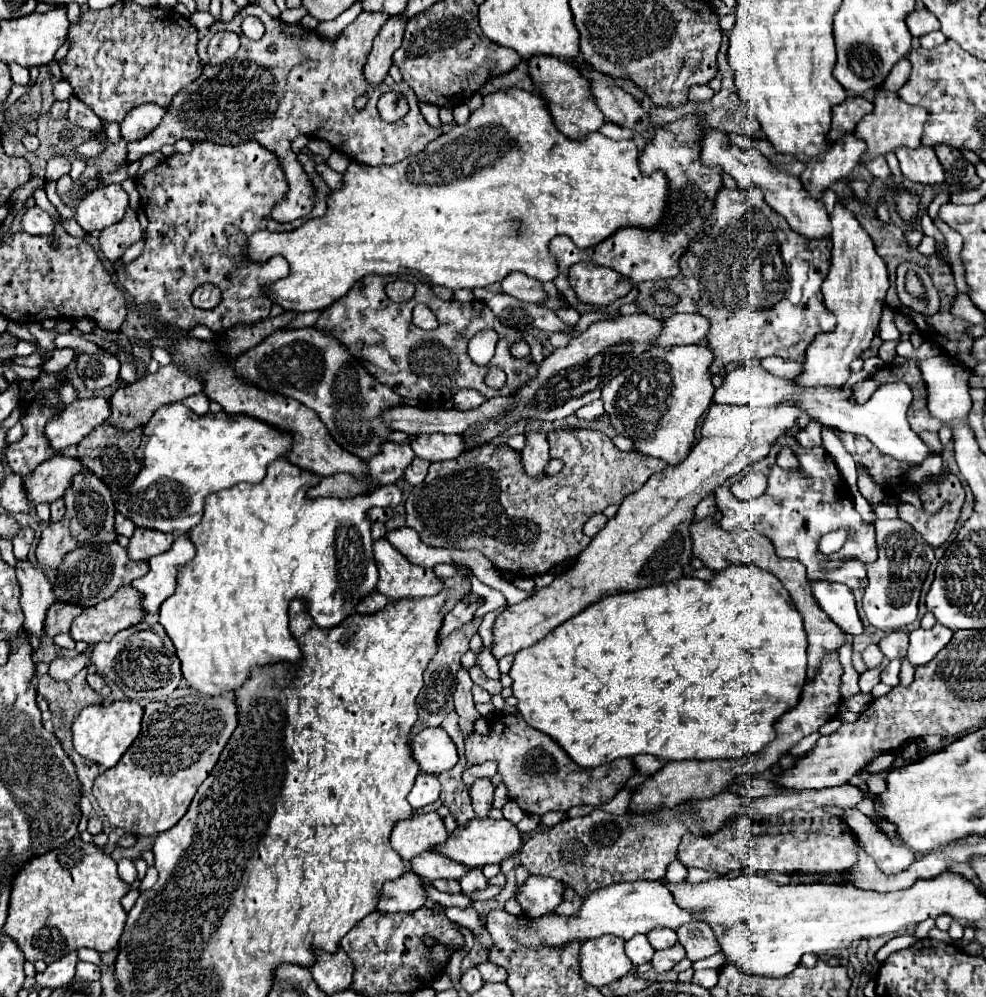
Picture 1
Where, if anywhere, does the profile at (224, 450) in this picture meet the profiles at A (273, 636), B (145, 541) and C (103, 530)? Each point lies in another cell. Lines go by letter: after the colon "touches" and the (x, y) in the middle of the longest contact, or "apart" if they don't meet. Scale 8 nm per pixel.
A: touches (229, 488)
B: touches (156, 530)
C: touches (113, 504)

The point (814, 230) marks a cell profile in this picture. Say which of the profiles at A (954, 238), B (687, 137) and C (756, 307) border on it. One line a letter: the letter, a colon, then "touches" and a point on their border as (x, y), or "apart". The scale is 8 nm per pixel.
A: apart
B: touches (700, 153)
C: touches (780, 214)

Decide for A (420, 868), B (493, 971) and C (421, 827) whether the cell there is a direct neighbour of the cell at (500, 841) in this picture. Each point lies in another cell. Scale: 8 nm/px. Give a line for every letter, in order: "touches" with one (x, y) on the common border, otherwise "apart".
A: touches (450, 859)
B: apart
C: touches (442, 843)

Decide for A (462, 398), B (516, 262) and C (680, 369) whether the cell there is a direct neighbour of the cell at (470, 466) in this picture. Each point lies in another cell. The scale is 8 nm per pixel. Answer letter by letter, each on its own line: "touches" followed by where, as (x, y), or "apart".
A: apart
B: apart
C: touches (651, 457)

